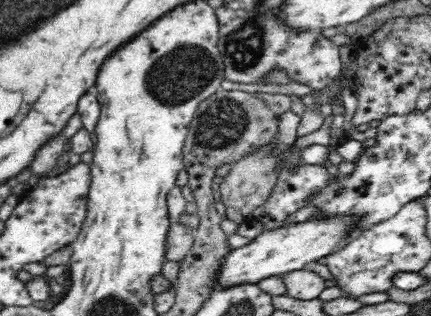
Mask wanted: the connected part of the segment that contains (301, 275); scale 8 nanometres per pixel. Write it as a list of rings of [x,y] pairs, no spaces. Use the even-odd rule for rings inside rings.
[[[297,269],[281,276],[287,287],[287,294],[290,297],[301,300],[316,299],[326,289],[329,283],[316,272]]]

